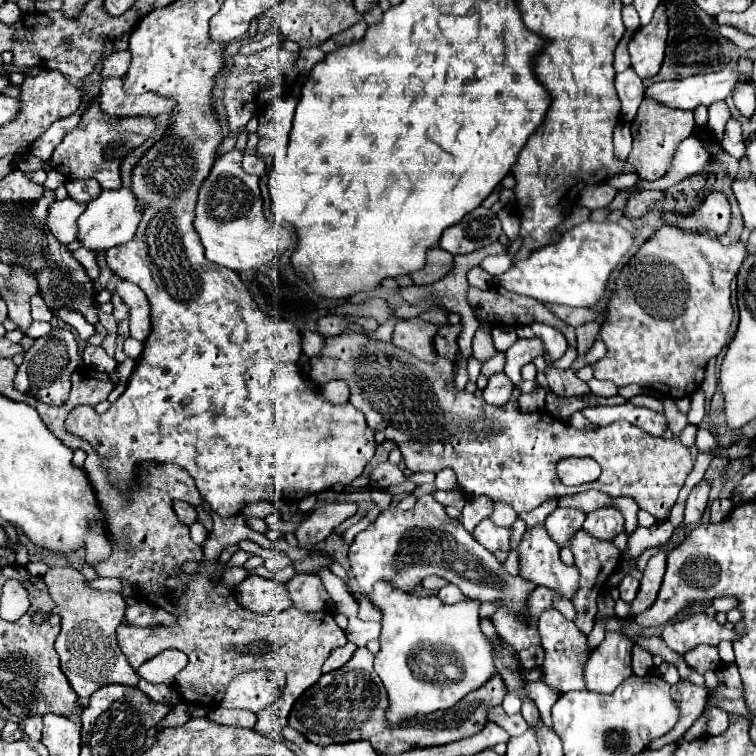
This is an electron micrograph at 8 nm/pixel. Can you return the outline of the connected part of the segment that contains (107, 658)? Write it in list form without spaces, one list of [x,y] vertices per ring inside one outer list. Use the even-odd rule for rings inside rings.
[[[52,567],[44,575],[44,583],[48,587],[50,597],[56,607],[54,613],[62,617],[62,631],[54,643],[62,673],[66,675],[70,687],[78,697],[90,697],[96,689],[108,683],[122,685],[138,685],[136,671],[128,665],[126,657],[118,649],[116,643],[116,627],[124,619],[124,597],[120,593],[104,593],[90,589],[84,583],[84,575],[72,567]]]

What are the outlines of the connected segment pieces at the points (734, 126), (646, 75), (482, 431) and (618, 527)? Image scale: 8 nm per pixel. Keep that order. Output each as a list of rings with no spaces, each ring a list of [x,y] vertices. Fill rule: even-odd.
[[[730,119],[730,121],[728,121],[726,131],[724,131],[724,139],[720,141],[720,145],[722,145],[722,149],[724,149],[728,155],[732,155],[732,157],[736,157],[736,159],[742,159],[742,157],[744,157],[746,145],[744,145],[740,121],[736,121],[736,119]]]
[[[658,5],[652,21],[644,27],[638,27],[628,43],[632,69],[640,75],[640,79],[652,79],[660,71],[666,53],[666,39],[668,39],[666,5]]]
[[[346,331],[342,335],[328,337],[324,341],[320,355],[310,359],[310,377],[316,385],[342,379],[350,389],[350,403],[366,415],[368,425],[374,431],[382,431],[388,439],[394,439],[400,449],[408,447],[406,453],[402,455],[404,457],[410,455],[406,457],[406,467],[412,473],[438,473],[448,467],[456,473],[458,487],[460,491],[464,491],[464,495],[468,497],[484,495],[494,503],[498,501],[508,503],[516,513],[532,511],[552,497],[572,495],[584,489],[598,489],[608,493],[610,497],[632,497],[640,505],[640,509],[646,509],[656,519],[666,519],[670,515],[672,505],[678,499],[678,491],[684,485],[686,473],[690,473],[694,467],[694,457],[690,449],[684,447],[677,439],[680,431],[688,426],[687,416],[677,409],[675,399],[672,398],[662,400],[662,403],[666,404],[664,415],[668,428],[675,434],[672,441],[666,441],[662,437],[652,437],[626,421],[618,421],[594,431],[578,431],[554,419],[546,411],[522,413],[518,409],[518,397],[522,393],[518,387],[514,387],[512,397],[506,405],[502,407],[488,405],[482,397],[468,393],[464,389],[456,389],[454,361],[450,361],[448,357],[438,355],[434,367],[430,367],[430,363],[422,363],[422,359],[414,359],[414,355],[406,355],[406,351],[394,347],[394,343],[372,339],[360,331]],[[566,457],[592,457],[602,467],[602,475],[596,481],[586,483],[582,487],[566,487],[556,473],[558,461]]]
[[[602,507],[586,515],[584,529],[604,541],[612,541],[614,535],[624,531],[624,517],[616,507]]]

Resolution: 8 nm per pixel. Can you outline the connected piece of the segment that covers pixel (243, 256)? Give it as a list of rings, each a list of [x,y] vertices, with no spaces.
[[[232,149],[218,157],[210,175],[200,187],[194,229],[198,231],[204,255],[210,263],[224,265],[232,271],[254,269],[280,257],[290,247],[290,231],[268,223],[262,211],[258,177],[248,175],[240,167],[242,151]]]

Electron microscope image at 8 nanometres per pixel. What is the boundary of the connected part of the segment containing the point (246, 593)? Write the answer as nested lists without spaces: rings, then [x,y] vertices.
[[[248,575],[236,587],[236,599],[242,607],[248,607],[254,613],[268,613],[272,609],[292,607],[290,597],[274,579]]]

